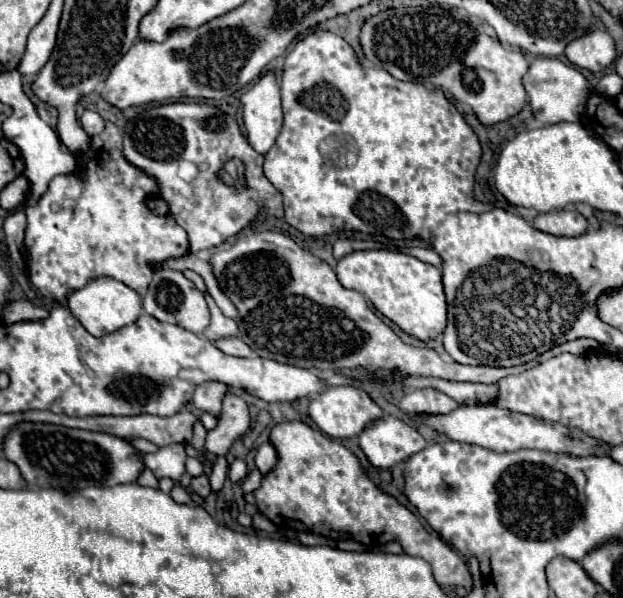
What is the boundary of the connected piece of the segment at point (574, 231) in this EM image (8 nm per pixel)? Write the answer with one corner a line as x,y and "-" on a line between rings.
559,209
551,213
541,213
535,217
533,227
557,237
579,237
587,231
587,221
577,211

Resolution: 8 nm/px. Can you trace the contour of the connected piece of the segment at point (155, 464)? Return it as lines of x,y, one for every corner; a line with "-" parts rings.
167,445
167,447
161,447
157,453
143,457
145,467
149,467
157,479
169,477
173,481
179,481
179,477
183,475
185,459
187,455
183,445

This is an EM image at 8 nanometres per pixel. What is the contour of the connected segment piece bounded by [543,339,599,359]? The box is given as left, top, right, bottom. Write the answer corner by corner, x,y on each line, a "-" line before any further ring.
575,339
575,341
567,341
567,343
563,343
563,345
557,345
555,349
551,349
551,351
547,351
543,357
555,357
555,355
559,355
559,353
565,353
565,351
569,351
569,353
575,353
575,355
583,355
583,353
589,353
589,351
595,351
599,347
599,343
595,341
595,339

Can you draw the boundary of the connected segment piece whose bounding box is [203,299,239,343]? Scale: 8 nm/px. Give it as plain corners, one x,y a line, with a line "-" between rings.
211,299
211,323
209,327
203,331
203,337
209,339
211,343
219,341
219,339
227,339
227,337
237,337
239,335
239,329
237,329
237,323
233,319
225,319
223,313
219,311
219,307
213,303

